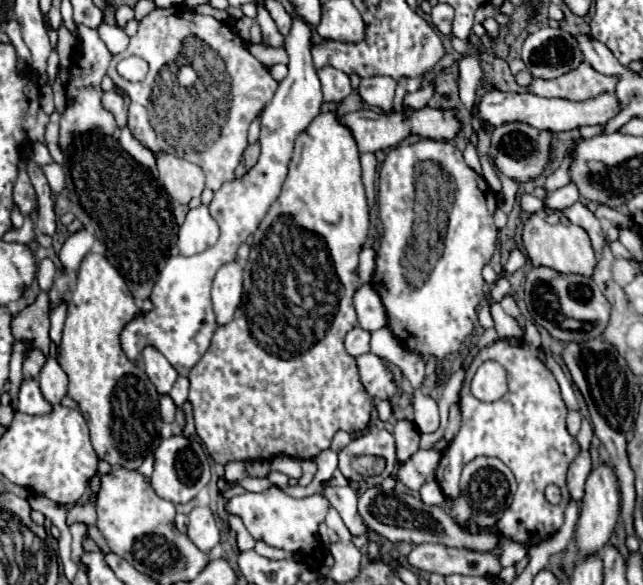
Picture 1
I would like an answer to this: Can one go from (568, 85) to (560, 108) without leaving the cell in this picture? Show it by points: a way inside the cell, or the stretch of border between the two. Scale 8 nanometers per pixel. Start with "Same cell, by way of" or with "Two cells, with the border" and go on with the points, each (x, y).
Two cells, with the border (527, 90), (540, 97), (561, 97), (570, 101), (585, 101), (600, 96), (600, 93), (615, 92)

